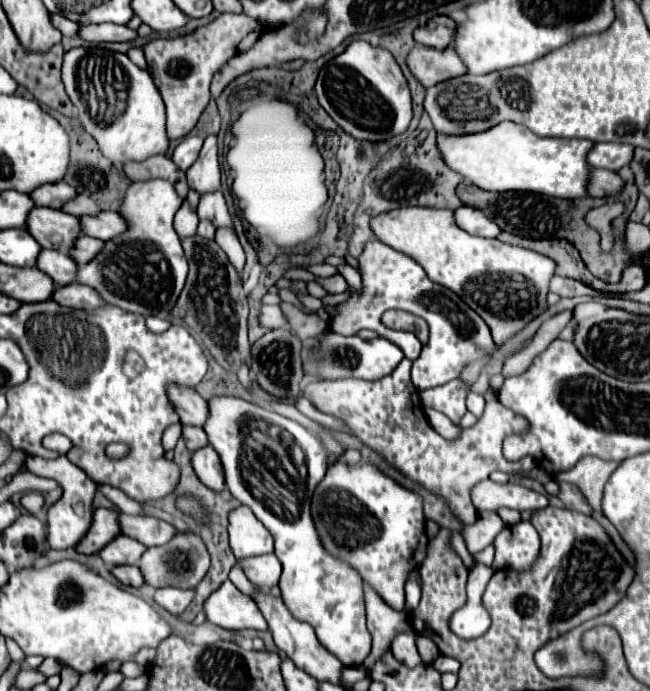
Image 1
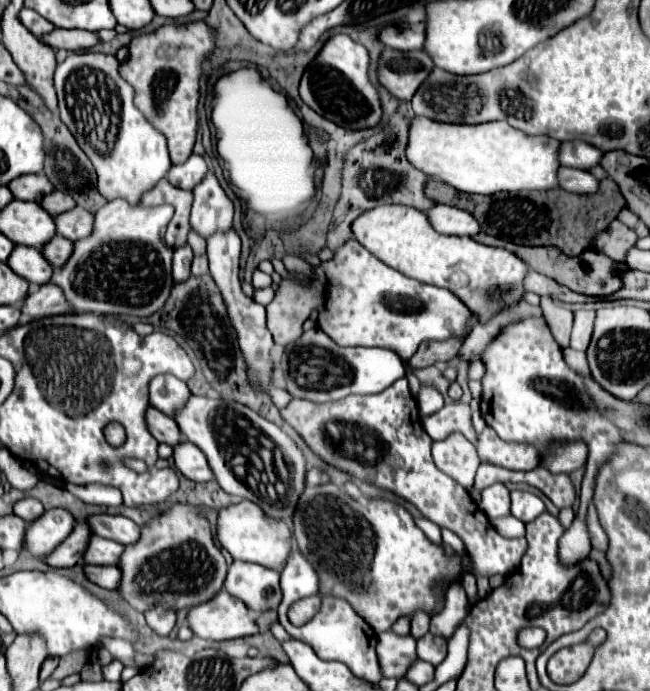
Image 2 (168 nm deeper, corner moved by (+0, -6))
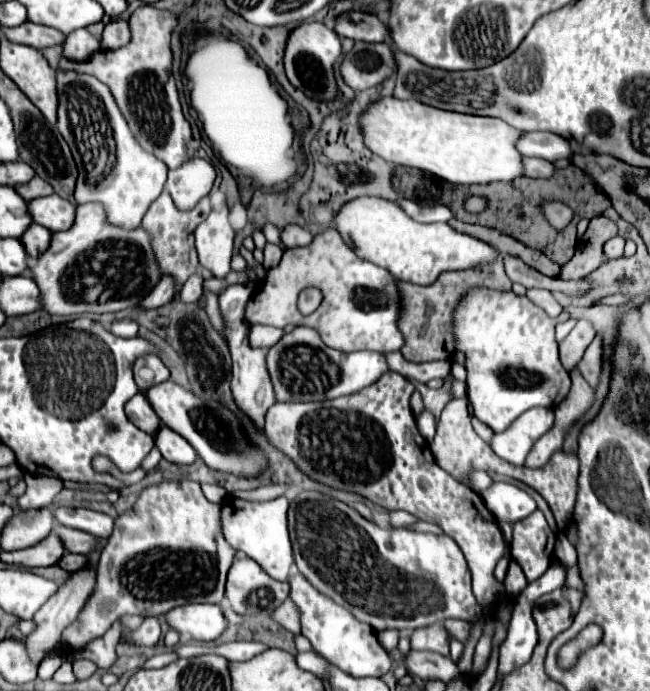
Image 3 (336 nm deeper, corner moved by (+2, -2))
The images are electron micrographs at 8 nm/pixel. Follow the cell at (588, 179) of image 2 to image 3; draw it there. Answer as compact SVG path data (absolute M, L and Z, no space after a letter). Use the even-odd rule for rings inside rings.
M524 157L522 165L524 165L524 175L526 177L550 177L554 173L554 165L546 159Z

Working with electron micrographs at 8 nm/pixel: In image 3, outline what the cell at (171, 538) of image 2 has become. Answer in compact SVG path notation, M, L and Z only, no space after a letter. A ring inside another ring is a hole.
M162 481L142 489L132 509L118 515L114 531L106 541L96 573L94 593L86 605L62 633L62 645L82 649L92 639L102 637L110 625L124 615L160 617L186 601L220 605L224 599L226 573L234 561L234 547L222 535L220 503L210 503L200 485L194 481ZM162 565L172 565L180 575L162 571ZM212 581L210 591L204 585ZM168 585L168 587L166 587ZM170 589L170 591L166 591Z

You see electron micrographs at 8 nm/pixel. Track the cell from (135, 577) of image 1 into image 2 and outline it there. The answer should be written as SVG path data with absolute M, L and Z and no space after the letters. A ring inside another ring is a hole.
M84 565L86 577L104 587L104 589L116 589L120 587L120 579L122 579L122 571L118 567L94 567L94 565Z

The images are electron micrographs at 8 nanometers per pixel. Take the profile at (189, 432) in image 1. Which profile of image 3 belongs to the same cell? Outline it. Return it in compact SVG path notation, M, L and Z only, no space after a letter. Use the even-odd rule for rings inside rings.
M142 393L134 395L134 397L128 401L124 413L126 413L126 417L128 417L138 429L142 429L142 431L146 431L146 433L150 433L150 435L154 435L154 433L158 431L158 427L160 427L158 415L154 413L154 409L150 407L148 399L146 399Z

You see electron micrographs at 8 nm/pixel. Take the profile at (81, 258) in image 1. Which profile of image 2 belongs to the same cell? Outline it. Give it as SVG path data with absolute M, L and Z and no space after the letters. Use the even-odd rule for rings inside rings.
M56 235L56 237L48 243L48 247L42 249L42 253L44 253L44 257L46 257L56 269L60 269L60 267L64 267L64 263L70 259L72 247L74 247L74 241L62 239L60 235Z

